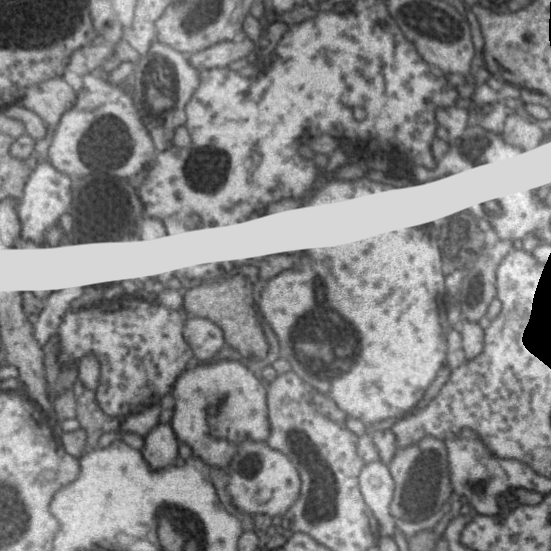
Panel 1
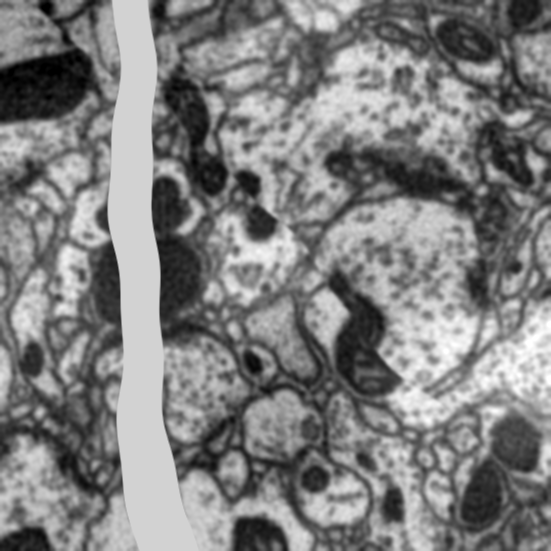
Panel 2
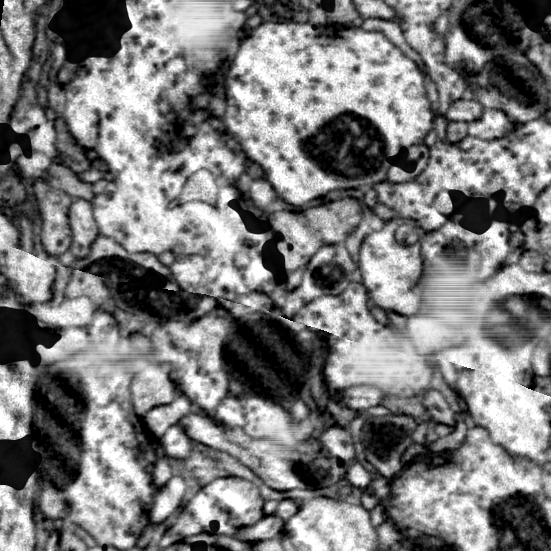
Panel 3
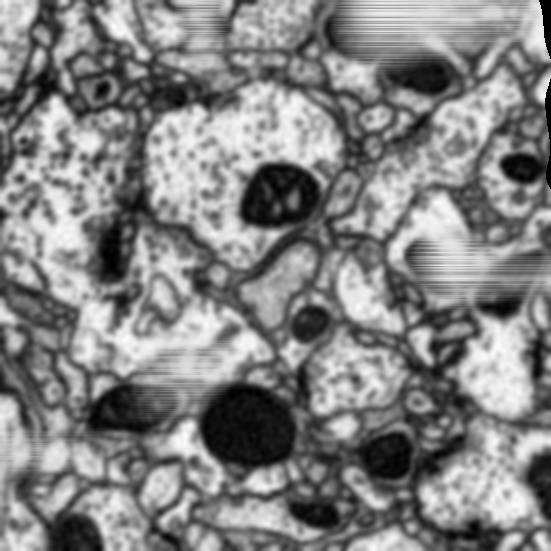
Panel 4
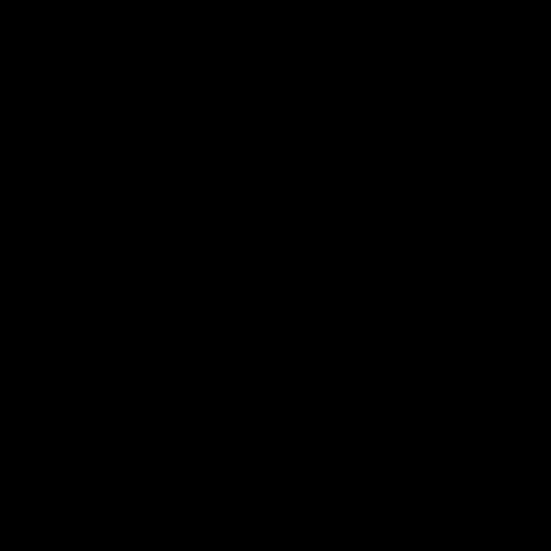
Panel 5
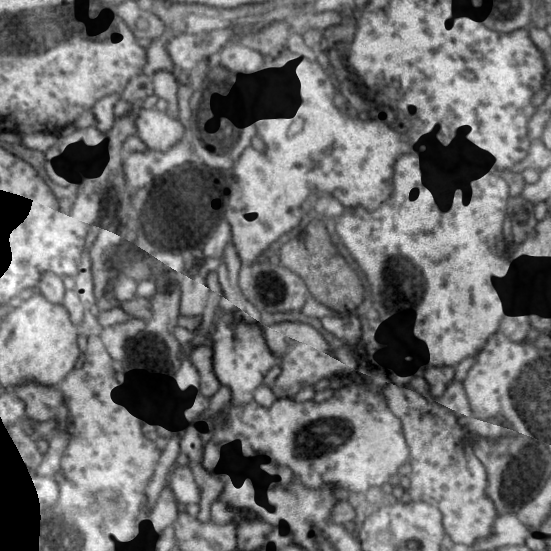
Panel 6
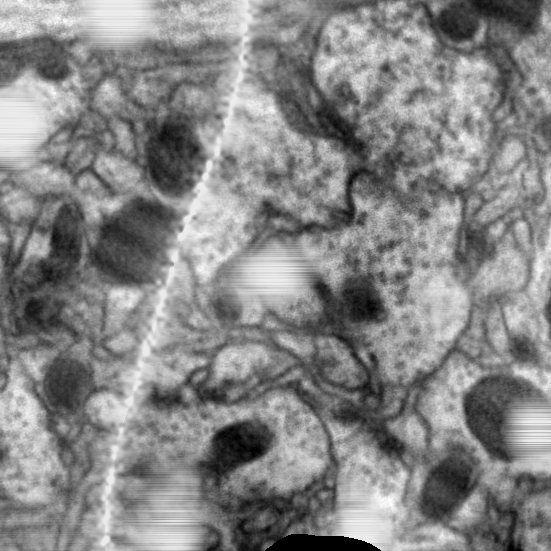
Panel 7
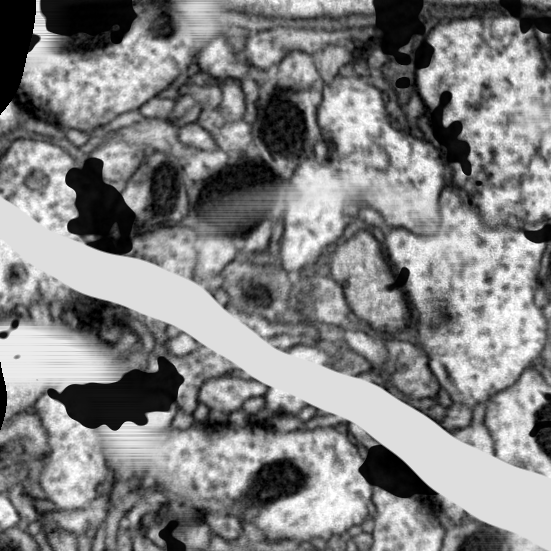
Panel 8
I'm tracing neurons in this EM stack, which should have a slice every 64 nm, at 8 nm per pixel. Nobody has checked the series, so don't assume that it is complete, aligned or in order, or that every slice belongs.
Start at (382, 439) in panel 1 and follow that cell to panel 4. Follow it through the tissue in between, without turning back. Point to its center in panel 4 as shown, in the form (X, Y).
(371, 119)

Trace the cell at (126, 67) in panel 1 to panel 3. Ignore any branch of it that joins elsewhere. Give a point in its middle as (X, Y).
(139, 342)

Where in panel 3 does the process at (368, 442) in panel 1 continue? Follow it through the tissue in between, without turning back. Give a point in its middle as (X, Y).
(456, 130)

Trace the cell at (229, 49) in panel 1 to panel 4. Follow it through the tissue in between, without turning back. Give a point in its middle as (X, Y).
(76, 380)

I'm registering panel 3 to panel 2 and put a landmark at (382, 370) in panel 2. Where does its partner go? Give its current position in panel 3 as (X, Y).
(364, 140)

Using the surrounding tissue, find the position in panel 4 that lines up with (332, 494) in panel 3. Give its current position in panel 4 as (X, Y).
(361, 524)

